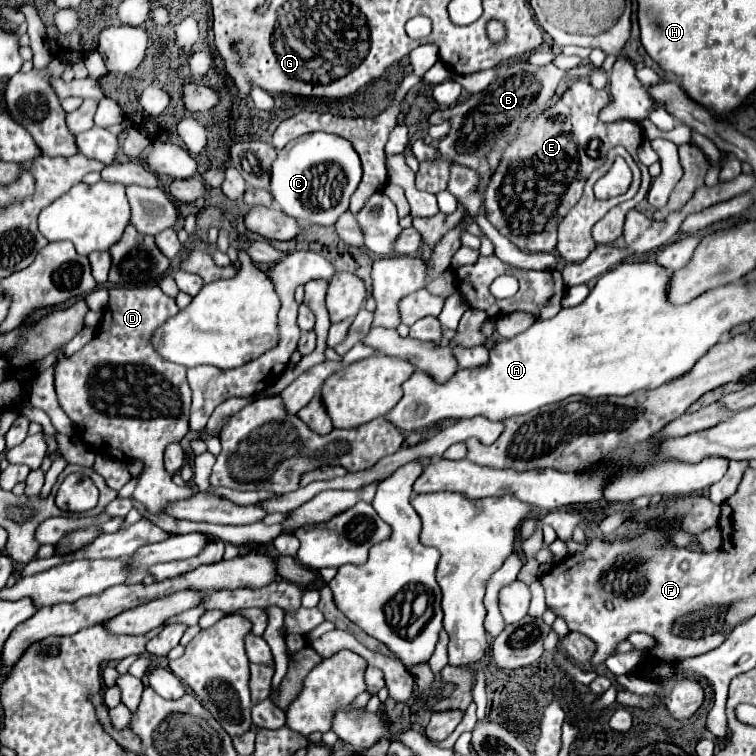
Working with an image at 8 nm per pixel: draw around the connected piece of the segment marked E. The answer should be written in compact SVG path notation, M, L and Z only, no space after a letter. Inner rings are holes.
M579 79L563 93L563 97L549 111L545 111L545 115L541 115L535 121L535 127L531 129L531 133L517 137L503 151L503 161L495 169L491 183L485 191L483 207L485 207L485 215L491 221L491 225L501 235L505 235L511 243L515 243L519 249L531 251L531 253L539 253L539 251L551 253L555 249L555 245L557 245L555 231L557 231L559 219L563 219L565 213L569 213L569 209L577 203L577 199L583 193L585 181L589 179L589 173L593 173L597 167L603 165L609 149L613 149L615 145L623 145L637 161L637 149L643 143L643 129L639 127L639 123L633 123L633 121L617 121L611 125L601 123L597 119L597 113L607 103L609 103L609 95L605 89L599 91L591 83L587 83L587 79ZM519 211L535 211L535 215L521 217L521 215L517 215ZM521 219L529 219L529 223L525 223L525 227L521 227L521 223L519 223Z

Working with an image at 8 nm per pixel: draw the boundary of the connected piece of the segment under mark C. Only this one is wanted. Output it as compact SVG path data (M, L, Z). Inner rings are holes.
M309 133L287 143L273 167L269 193L281 211L309 225L335 225L349 209L349 199L361 181L361 161L351 143L331 133Z

